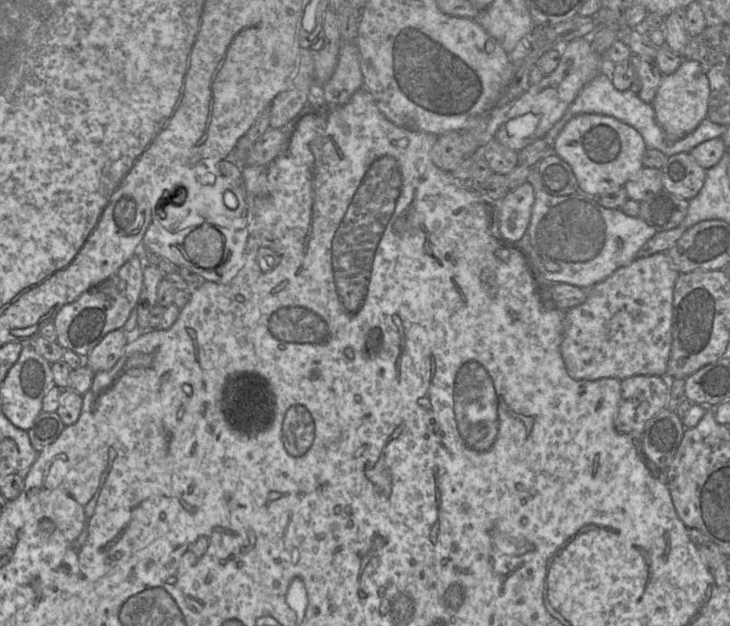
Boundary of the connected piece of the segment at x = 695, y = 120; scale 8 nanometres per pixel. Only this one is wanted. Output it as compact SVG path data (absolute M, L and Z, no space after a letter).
M683 59L674 73L664 75L652 102L652 107L655 119L667 140L677 141L685 137L707 117L709 96L709 79L697 61Z

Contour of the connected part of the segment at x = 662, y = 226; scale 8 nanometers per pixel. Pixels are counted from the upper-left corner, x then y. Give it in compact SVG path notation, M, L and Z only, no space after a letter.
M661 190L654 196L640 202L640 215L649 226L657 232L668 231L678 227L684 220L689 200Z

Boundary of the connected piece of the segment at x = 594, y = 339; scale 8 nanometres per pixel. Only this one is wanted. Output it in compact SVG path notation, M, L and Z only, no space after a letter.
M660 252L636 258L592 286L585 302L565 314L561 353L570 376L577 380L667 376L674 287L679 274L668 254Z

